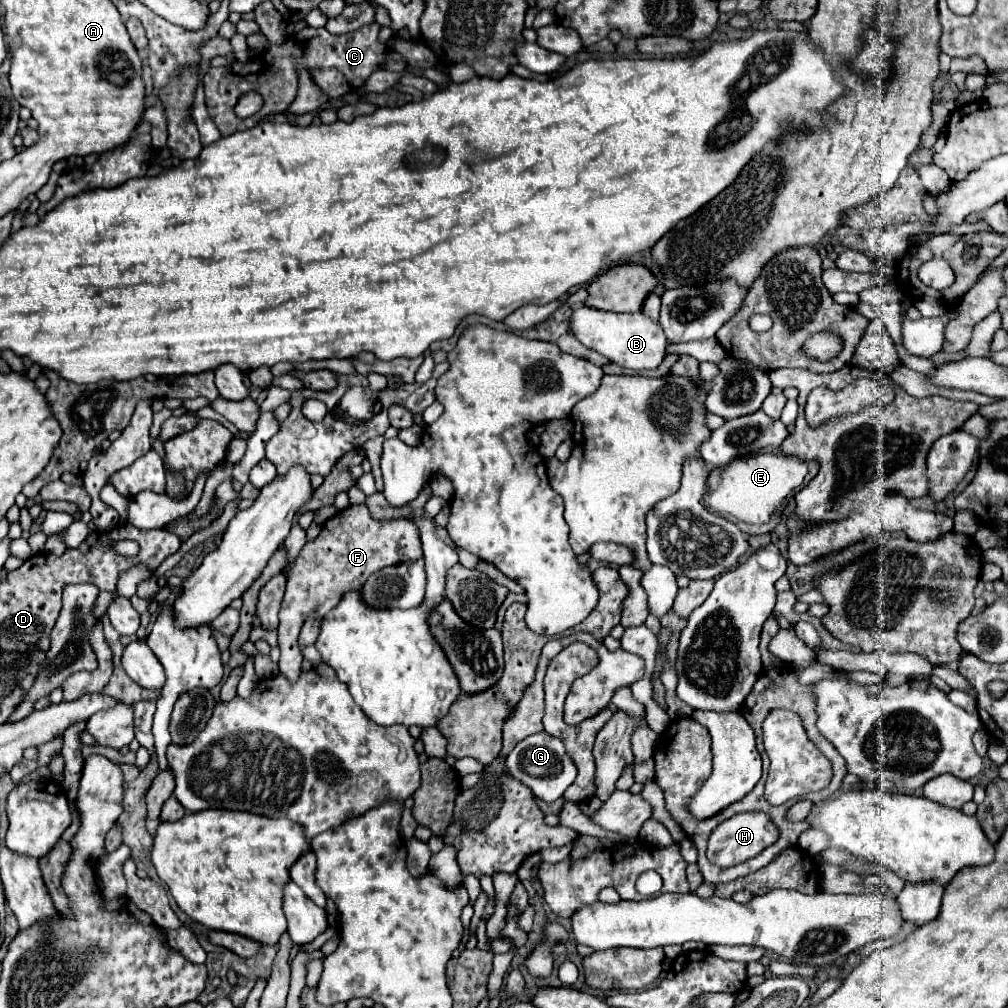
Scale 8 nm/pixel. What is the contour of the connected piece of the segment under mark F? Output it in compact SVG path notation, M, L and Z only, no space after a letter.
M349 506L337 516L325 522L317 540L307 542L299 558L285 570L287 592L279 612L279 670L293 682L301 672L301 650L297 644L303 618L317 610L319 616L325 616L333 610L343 594L359 590L363 582L379 568L389 564L399 564L407 560L419 560L423 556L421 540L417 526L409 518L397 520L373 520L365 506Z

